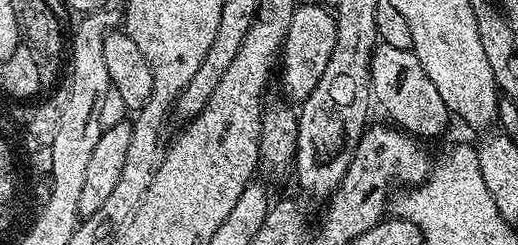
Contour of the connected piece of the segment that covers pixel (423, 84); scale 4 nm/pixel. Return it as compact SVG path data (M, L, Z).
M377 45L370 64L370 92L397 128L419 139L440 136L452 121L451 109L440 99L440 91L428 79L428 71L420 67L420 59L416 59L413 49Z

